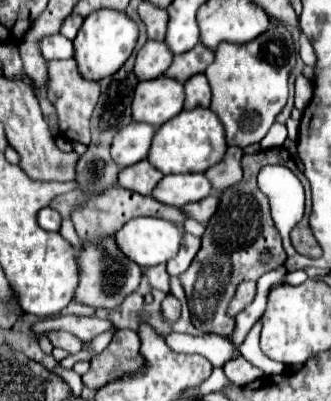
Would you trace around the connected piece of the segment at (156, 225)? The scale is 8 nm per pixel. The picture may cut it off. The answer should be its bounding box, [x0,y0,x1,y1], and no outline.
[115,218,181,268]

